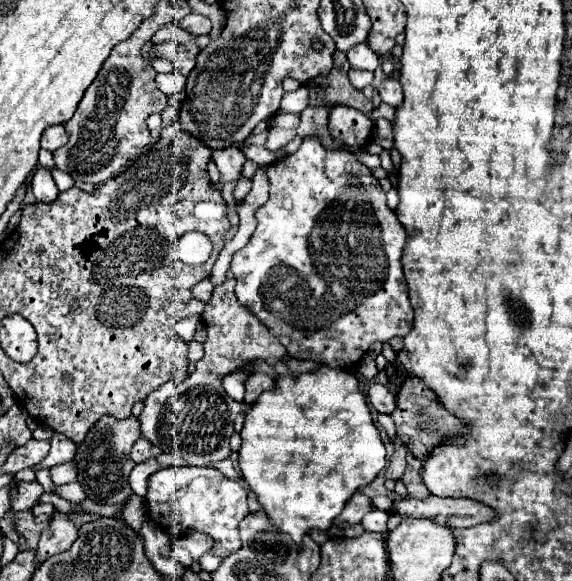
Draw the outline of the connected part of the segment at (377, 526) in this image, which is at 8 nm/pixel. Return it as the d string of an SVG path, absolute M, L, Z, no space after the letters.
M370 510L364 520L362 526L366 532L384 532L386 530L386 522L390 518L390 512L382 512L382 510Z

